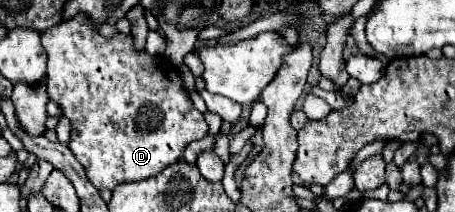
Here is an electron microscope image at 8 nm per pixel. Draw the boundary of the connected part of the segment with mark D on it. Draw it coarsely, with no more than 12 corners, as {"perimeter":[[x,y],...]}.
{"perimeter":[[89,17],[41,35],[97,189],[209,133],[179,71]]}

